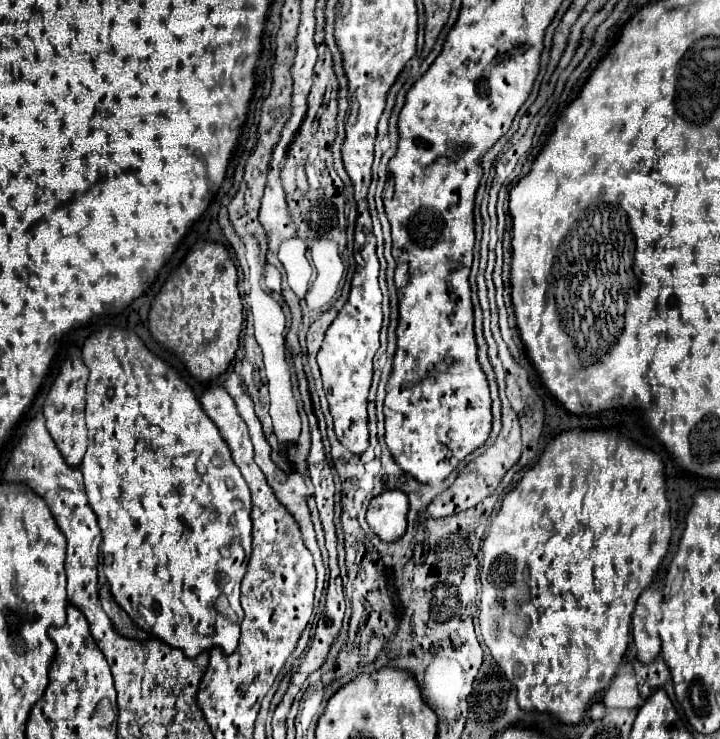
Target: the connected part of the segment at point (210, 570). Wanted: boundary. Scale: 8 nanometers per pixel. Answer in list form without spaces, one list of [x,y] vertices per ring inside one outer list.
[[[103,326],[95,334],[91,334],[83,344],[83,362],[89,368],[89,384],[87,384],[87,430],[89,430],[89,446],[87,454],[81,462],[81,472],[85,478],[85,490],[89,496],[89,504],[93,512],[97,514],[101,532],[103,532],[103,570],[107,576],[107,582],[111,586],[111,594],[117,600],[117,604],[133,618],[133,622],[149,632],[151,636],[163,640],[171,648],[183,650],[187,656],[197,656],[203,650],[209,650],[213,646],[223,648],[225,654],[231,654],[237,648],[239,642],[239,626],[243,622],[243,608],[239,604],[239,584],[245,576],[245,564],[249,562],[251,552],[251,492],[247,482],[243,480],[237,464],[231,458],[229,446],[221,440],[221,434],[217,432],[217,426],[209,416],[205,416],[205,410],[201,410],[201,404],[191,390],[191,386],[181,378],[181,374],[169,366],[165,360],[155,356],[143,340],[129,330],[115,328],[115,326]]]

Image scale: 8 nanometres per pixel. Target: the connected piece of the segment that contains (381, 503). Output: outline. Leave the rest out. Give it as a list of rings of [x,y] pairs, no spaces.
[[[401,490],[383,492],[381,496],[371,500],[367,510],[367,524],[381,542],[393,544],[405,534],[407,508],[407,496]]]

